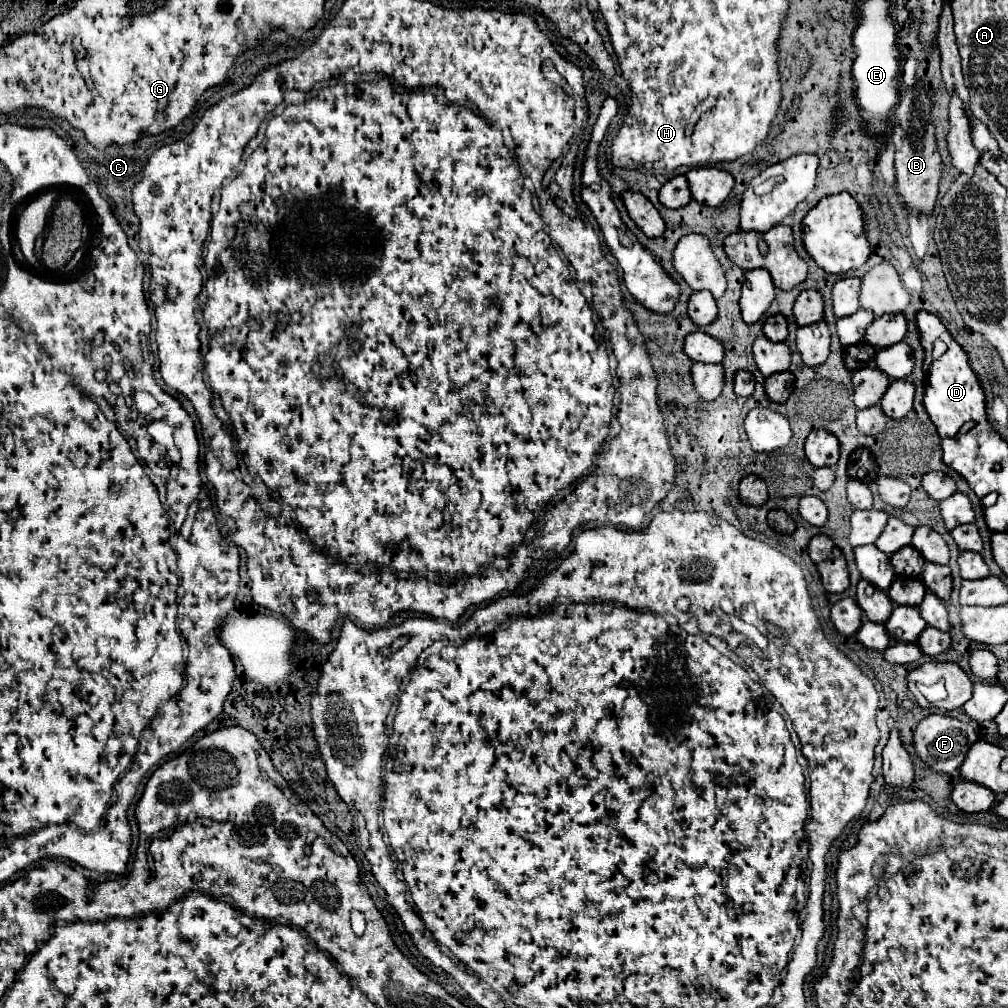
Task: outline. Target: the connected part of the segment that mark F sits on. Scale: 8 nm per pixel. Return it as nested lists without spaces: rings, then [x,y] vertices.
[[[932,714],[924,718],[916,730],[914,730],[914,742],[916,742],[916,754],[936,772],[948,772],[954,774],[960,770],[960,764],[964,762],[964,756],[968,754],[968,748],[980,740],[978,730],[970,722],[962,722],[952,716],[944,714]]]

